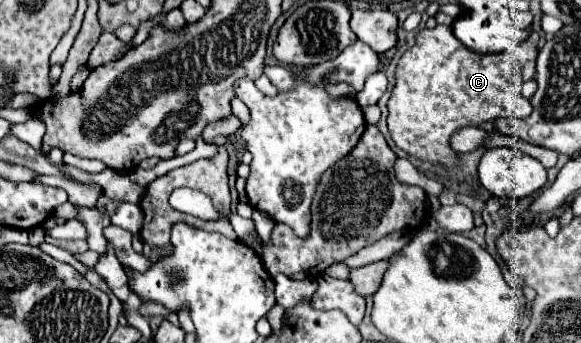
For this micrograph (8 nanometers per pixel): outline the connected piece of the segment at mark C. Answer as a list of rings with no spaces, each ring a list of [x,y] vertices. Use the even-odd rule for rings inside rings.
[[[435,26],[433,30],[421,28],[413,48],[409,48],[397,64],[397,84],[389,98],[389,132],[397,148],[407,154],[439,164],[443,168],[457,168],[457,152],[451,148],[451,136],[467,126],[481,126],[487,120],[495,118],[527,118],[531,114],[531,102],[521,96],[519,82],[511,82],[517,74],[519,60],[509,52],[499,54],[477,54],[467,50],[455,36],[449,26]]]

